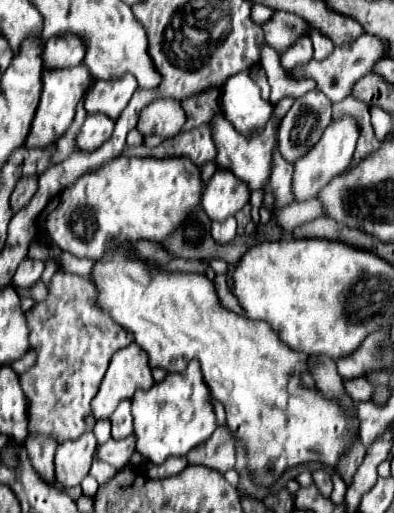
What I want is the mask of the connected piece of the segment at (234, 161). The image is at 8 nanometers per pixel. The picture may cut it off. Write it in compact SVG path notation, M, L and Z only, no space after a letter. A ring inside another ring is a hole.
M284 97L282 101L274 104L274 115L270 119L270 123L266 125L266 131L262 131L262 135L252 135L252 137L246 137L242 133L238 133L234 129L234 125L224 117L224 113L216 113L214 119L210 121L210 127L212 127L212 139L214 139L214 145L216 145L216 163L228 171L232 171L234 175L238 175L242 181L248 183L248 187L252 191L260 189L262 185L266 185L266 197L264 197L264 205L268 209L272 209L272 197L270 197L270 189L268 189L268 163L270 163L270 155L272 155L272 147L274 147L274 125L276 121L283 119L284 113L292 107L294 99L292 97Z

